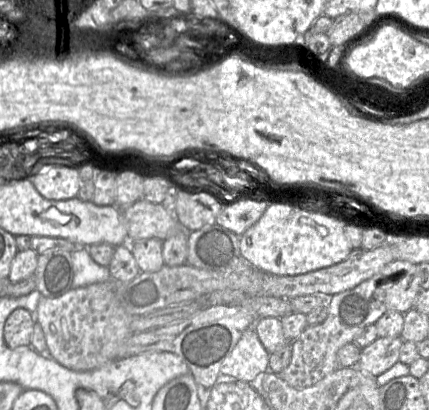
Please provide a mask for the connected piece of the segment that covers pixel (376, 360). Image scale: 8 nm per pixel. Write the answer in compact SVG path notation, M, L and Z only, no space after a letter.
M401 336L378 337L370 345L361 349L356 367L364 373L378 377L399 362L403 342Z

